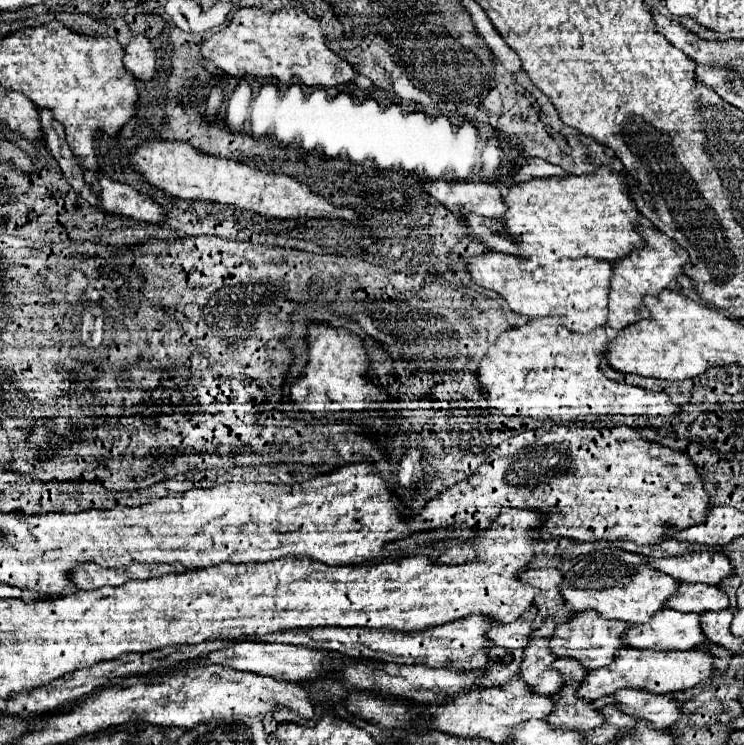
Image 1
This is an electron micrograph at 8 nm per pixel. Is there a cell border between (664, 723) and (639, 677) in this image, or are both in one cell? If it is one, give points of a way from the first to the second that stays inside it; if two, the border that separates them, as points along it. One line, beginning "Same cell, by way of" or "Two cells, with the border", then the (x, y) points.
Two cells, with the border (612, 696), (612, 694), (615, 694), (615, 691), (623, 690), (624, 688), (642, 689), (651, 693), (672, 696)

